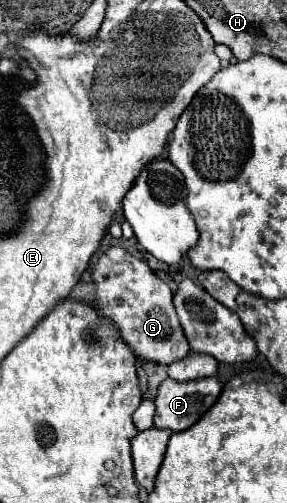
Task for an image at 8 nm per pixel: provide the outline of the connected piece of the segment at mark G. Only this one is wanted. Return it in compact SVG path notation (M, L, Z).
M110 248L106 254L102 254L92 276L98 290L96 310L100 318L108 318L120 328L124 340L138 358L158 364L172 364L190 352L173 305L172 291L164 280L160 280L148 268L148 264L144 264L144 260L130 256L122 248Z

